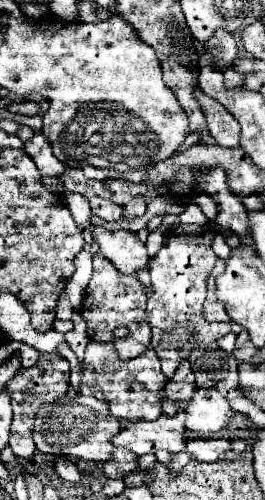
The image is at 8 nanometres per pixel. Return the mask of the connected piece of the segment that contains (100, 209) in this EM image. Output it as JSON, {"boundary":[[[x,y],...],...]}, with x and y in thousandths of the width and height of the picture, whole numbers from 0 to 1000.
{"boundary":[[[358,392],[358,396],[336,400],[336,408],[343,408],[351,428],[366,428],[366,432],[381,432],[396,440],[449,440],[464,432],[464,416],[442,412],[442,408],[426,408],[419,400]]]}

